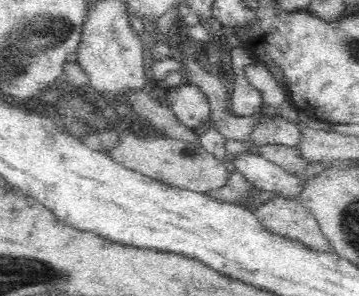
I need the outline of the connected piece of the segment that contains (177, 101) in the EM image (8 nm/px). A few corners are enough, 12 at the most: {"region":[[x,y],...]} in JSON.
{"region":[[187,82],[166,101],[181,124],[199,130],[211,118],[207,95]]}

